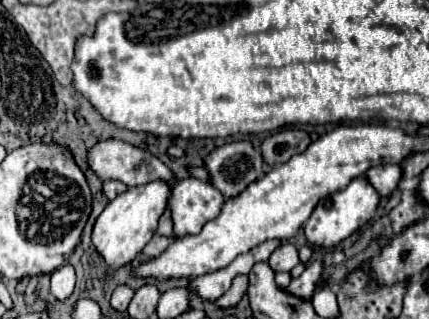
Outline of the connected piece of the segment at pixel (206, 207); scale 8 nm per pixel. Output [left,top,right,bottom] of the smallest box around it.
[169,177,225,235]

